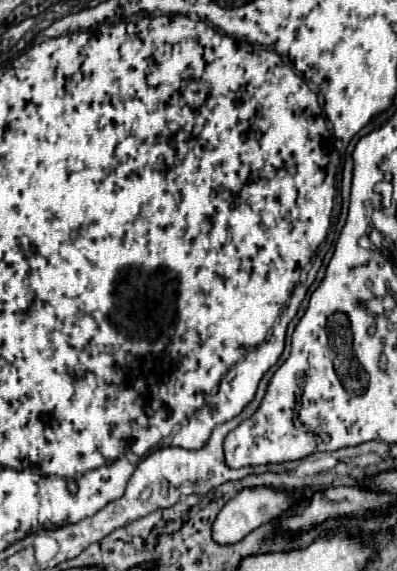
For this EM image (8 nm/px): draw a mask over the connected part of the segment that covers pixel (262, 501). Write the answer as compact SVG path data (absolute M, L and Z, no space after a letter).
M256 487L256 489L244 489L234 499L226 503L226 507L218 513L214 525L212 525L212 539L218 545L232 545L242 541L250 531L254 531L260 525L266 525L280 517L284 511L290 509L290 505L296 503L288 493L284 491L272 491L268 487Z

